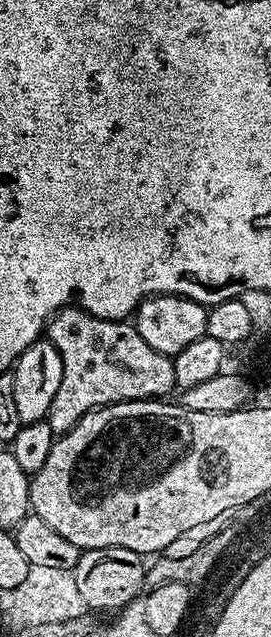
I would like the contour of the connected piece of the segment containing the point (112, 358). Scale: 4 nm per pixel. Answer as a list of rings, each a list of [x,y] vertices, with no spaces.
[[[65,312],[65,321],[56,321],[57,329],[65,329],[65,333],[57,337],[55,345],[63,359],[63,383],[59,383],[59,391],[55,391],[55,400],[51,403],[51,411],[47,418],[55,435],[71,431],[79,419],[83,419],[83,415],[102,405],[114,405],[120,401],[165,399],[170,396],[169,392],[177,389],[173,358],[155,351],[155,347],[147,347],[136,324],[125,319],[105,321],[101,317],[89,321],[91,316],[88,313],[86,317],[69,317],[69,313]]]

